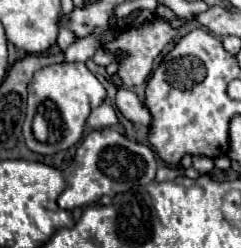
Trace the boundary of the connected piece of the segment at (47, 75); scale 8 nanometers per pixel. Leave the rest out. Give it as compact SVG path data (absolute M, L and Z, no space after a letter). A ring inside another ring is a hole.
M83 62L51 64L37 70L29 82L27 92L29 98L27 98L27 116L23 122L23 140L31 152L43 156L53 156L57 152L65 152L71 146L75 146L85 132L85 122L89 112L99 104L103 104L107 94L103 84L89 72L89 68ZM35 114L41 114L49 126L49 138L43 144L37 142L31 134L31 120Z

